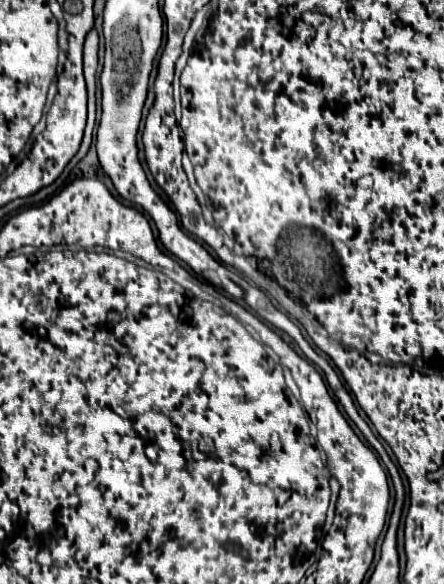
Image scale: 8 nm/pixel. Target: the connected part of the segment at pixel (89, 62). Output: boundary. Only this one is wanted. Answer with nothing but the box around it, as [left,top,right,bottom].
[74,30,98,162]

